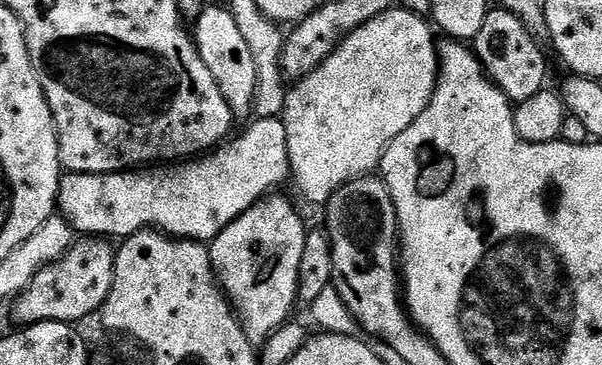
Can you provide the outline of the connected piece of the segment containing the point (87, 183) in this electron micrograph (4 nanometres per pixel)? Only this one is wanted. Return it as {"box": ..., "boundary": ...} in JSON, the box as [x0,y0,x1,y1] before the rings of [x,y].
{"box":[57,117,291,242],"boundary":[[[270,117],[255,119],[253,123],[247,126],[246,132],[240,133],[238,137],[235,135],[225,146],[173,166],[162,166],[157,170],[127,170],[104,174],[71,172],[63,175],[58,187],[57,211],[62,219],[69,222],[75,233],[90,238],[125,238],[154,229],[180,240],[213,242],[234,219],[244,214],[244,210],[251,208],[263,196],[281,189],[278,187],[285,180],[287,183],[291,179],[284,122],[279,117]]]}

